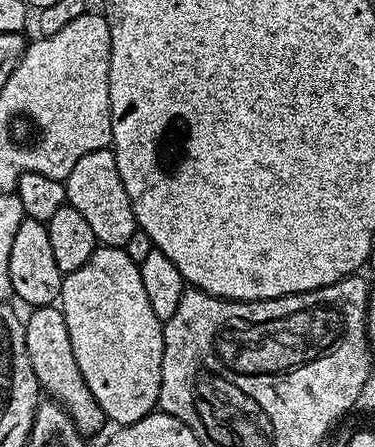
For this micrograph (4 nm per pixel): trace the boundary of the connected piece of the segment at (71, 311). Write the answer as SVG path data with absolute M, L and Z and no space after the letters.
M99 246L80 270L65 273L62 278L60 307L64 322L68 322L68 338L72 338L72 354L76 354L76 366L88 382L88 390L96 398L107 421L125 426L144 418L158 408L158 395L162 381L163 321L152 314L148 294L144 294L144 282L140 282L139 264L128 258L125 247Z

